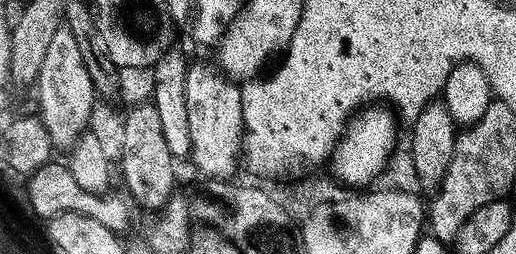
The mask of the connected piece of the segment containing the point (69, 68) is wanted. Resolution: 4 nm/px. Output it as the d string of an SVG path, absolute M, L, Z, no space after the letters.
M61 28L54 32L54 38L50 40L46 56L42 59L42 68L35 90L40 97L38 117L44 122L53 147L75 146L81 134L89 129L91 110L98 101L98 91L90 80L90 72L86 72L82 52L78 52L78 40L74 40L71 30Z

